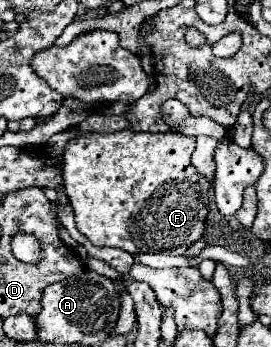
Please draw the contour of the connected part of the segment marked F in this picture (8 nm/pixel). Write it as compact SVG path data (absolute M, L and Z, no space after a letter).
M89 132L73 138L63 152L63 182L71 200L75 222L95 246L115 246L135 252L161 252L185 254L185 250L203 236L205 220L209 214L211 182L191 166L195 138L179 132L151 134L151 132Z

